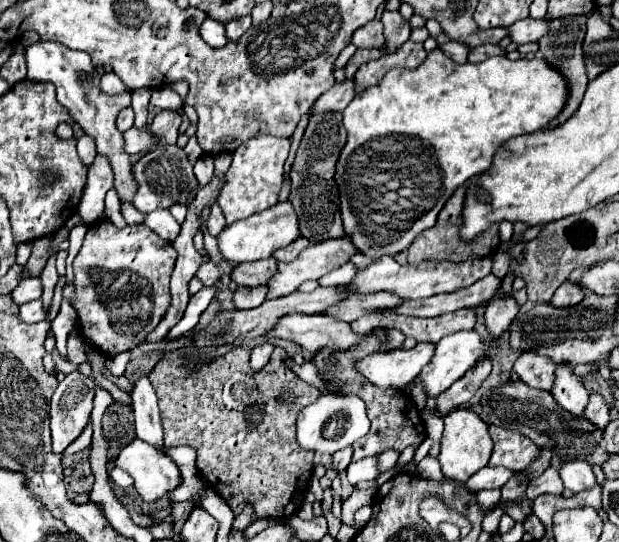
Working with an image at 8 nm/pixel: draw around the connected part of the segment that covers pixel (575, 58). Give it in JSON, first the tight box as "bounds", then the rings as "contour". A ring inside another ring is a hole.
{"bounds":[539,17,587,128],"contour":[[[565,17],[565,19],[551,19],[551,29],[549,33],[539,41],[539,49],[545,55],[545,61],[549,65],[553,65],[555,69],[559,69],[567,79],[569,79],[569,101],[565,105],[565,109],[549,123],[550,128],[555,128],[555,125],[563,125],[581,105],[583,93],[587,89],[587,75],[585,75],[585,65],[583,65],[583,53],[581,53],[581,43],[585,37],[585,17]]]}

